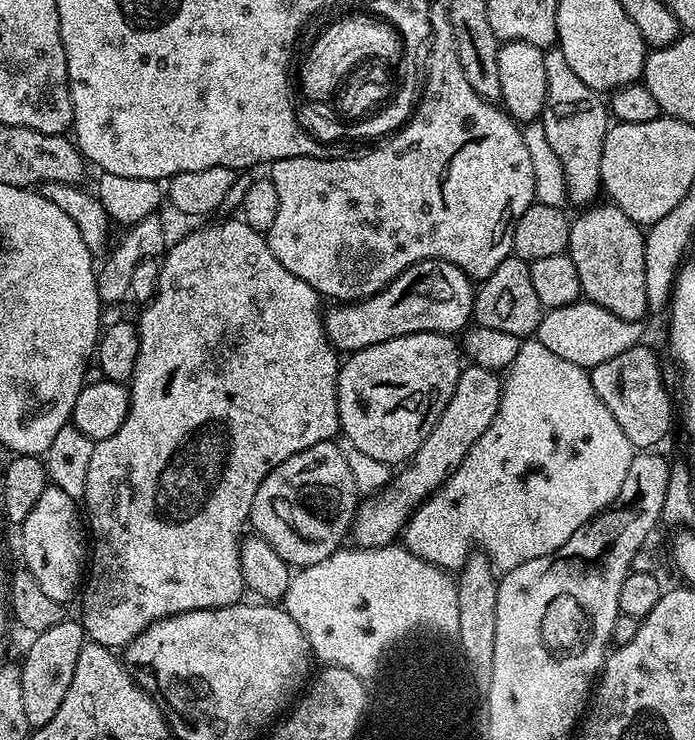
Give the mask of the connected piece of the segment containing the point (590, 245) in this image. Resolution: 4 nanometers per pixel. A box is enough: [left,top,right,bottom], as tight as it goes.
[568,203,649,321]

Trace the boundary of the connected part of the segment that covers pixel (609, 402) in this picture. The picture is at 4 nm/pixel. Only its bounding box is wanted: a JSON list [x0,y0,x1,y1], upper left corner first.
[591,346,672,450]

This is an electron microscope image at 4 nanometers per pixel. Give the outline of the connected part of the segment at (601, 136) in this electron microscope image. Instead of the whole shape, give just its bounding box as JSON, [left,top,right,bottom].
[542,46,610,206]

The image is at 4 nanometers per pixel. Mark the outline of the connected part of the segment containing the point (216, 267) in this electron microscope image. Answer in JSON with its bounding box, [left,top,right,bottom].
[78,219,342,649]

